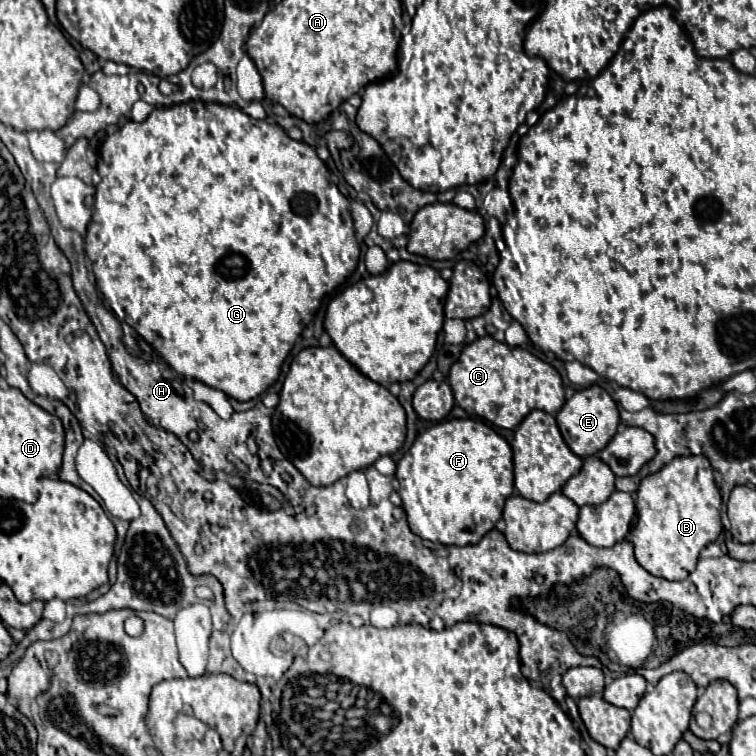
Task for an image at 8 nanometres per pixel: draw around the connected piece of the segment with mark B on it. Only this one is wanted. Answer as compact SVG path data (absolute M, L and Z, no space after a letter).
M687 456L687 458L673 458L667 466L663 466L657 474L651 474L647 478L643 478L639 490L637 490L637 520L635 520L635 526L631 528L631 542L635 546L635 558L637 562L653 576L661 576L665 580L685 580L693 570L695 570L695 564L697 564L697 558L699 558L699 552L709 544L709 542L715 542L717 536L721 534L721 494L719 494L719 488L713 480L713 468L709 464L709 460L705 456Z

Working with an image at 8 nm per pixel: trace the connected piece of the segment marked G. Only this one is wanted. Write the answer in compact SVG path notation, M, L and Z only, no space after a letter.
M191 100L185 104L155 108L145 122L129 120L117 132L109 134L99 152L97 172L101 182L97 184L93 218L87 226L85 252L93 262L97 288L115 316L143 336L143 340L149 342L179 376L199 380L235 400L261 396L279 378L283 360L303 328L313 320L323 296L339 288L355 272L359 262L361 248L355 238L349 200L331 182L325 162L309 144L291 140L277 124L255 120L235 106Z

